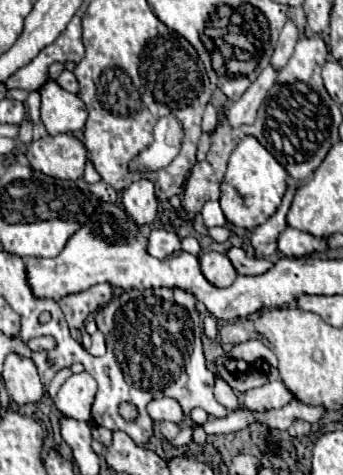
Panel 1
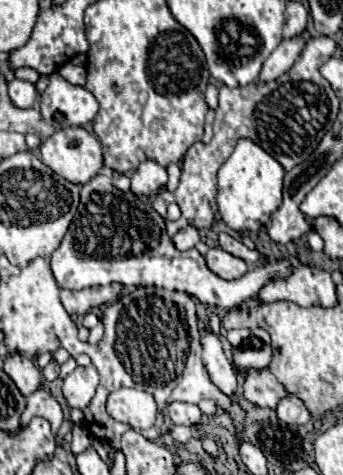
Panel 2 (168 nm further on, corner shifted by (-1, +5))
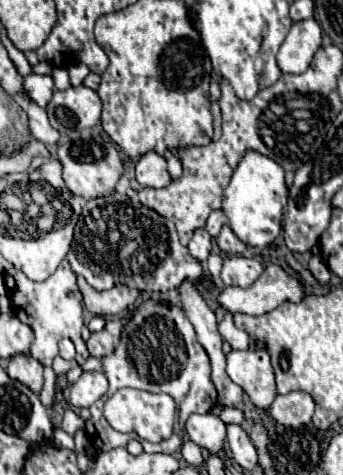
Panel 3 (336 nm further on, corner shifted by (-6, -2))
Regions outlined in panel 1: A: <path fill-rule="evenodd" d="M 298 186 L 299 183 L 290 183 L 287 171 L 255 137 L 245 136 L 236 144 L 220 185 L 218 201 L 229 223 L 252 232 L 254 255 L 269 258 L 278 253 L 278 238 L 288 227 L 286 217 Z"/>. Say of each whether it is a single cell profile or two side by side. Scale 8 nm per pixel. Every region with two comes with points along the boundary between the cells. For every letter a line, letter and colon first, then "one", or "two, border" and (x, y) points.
A: two, border (289, 182), (283, 193), (280, 205), (275, 212), (251, 231)

